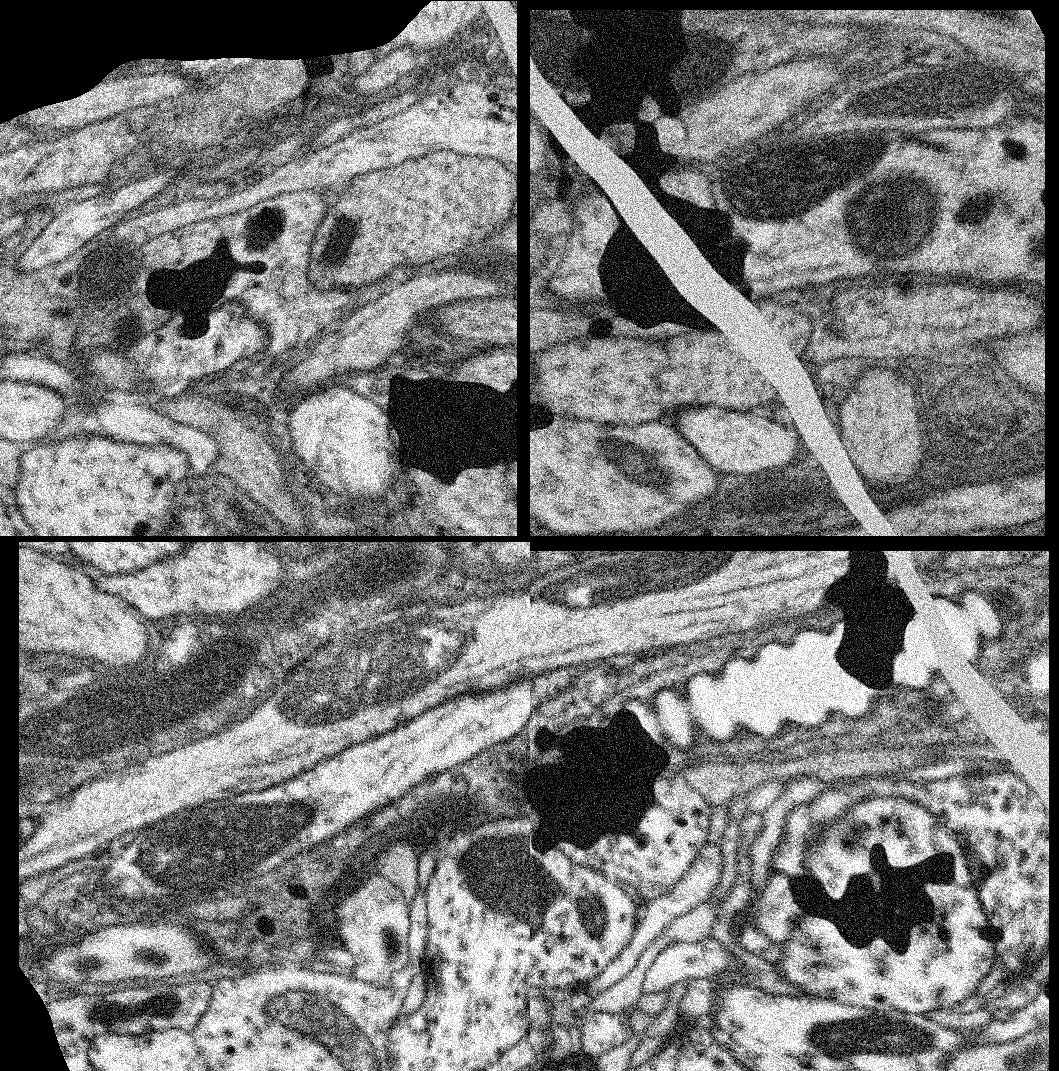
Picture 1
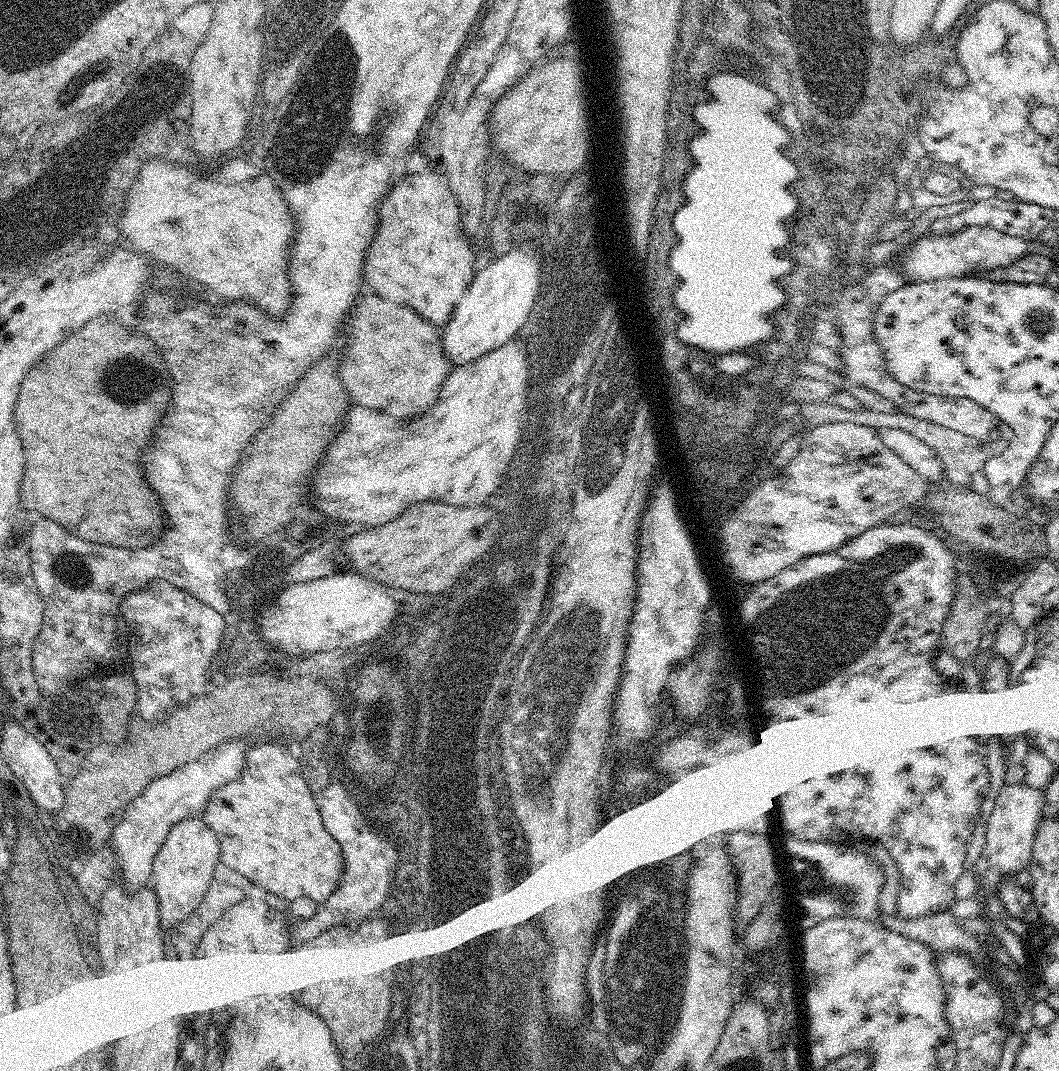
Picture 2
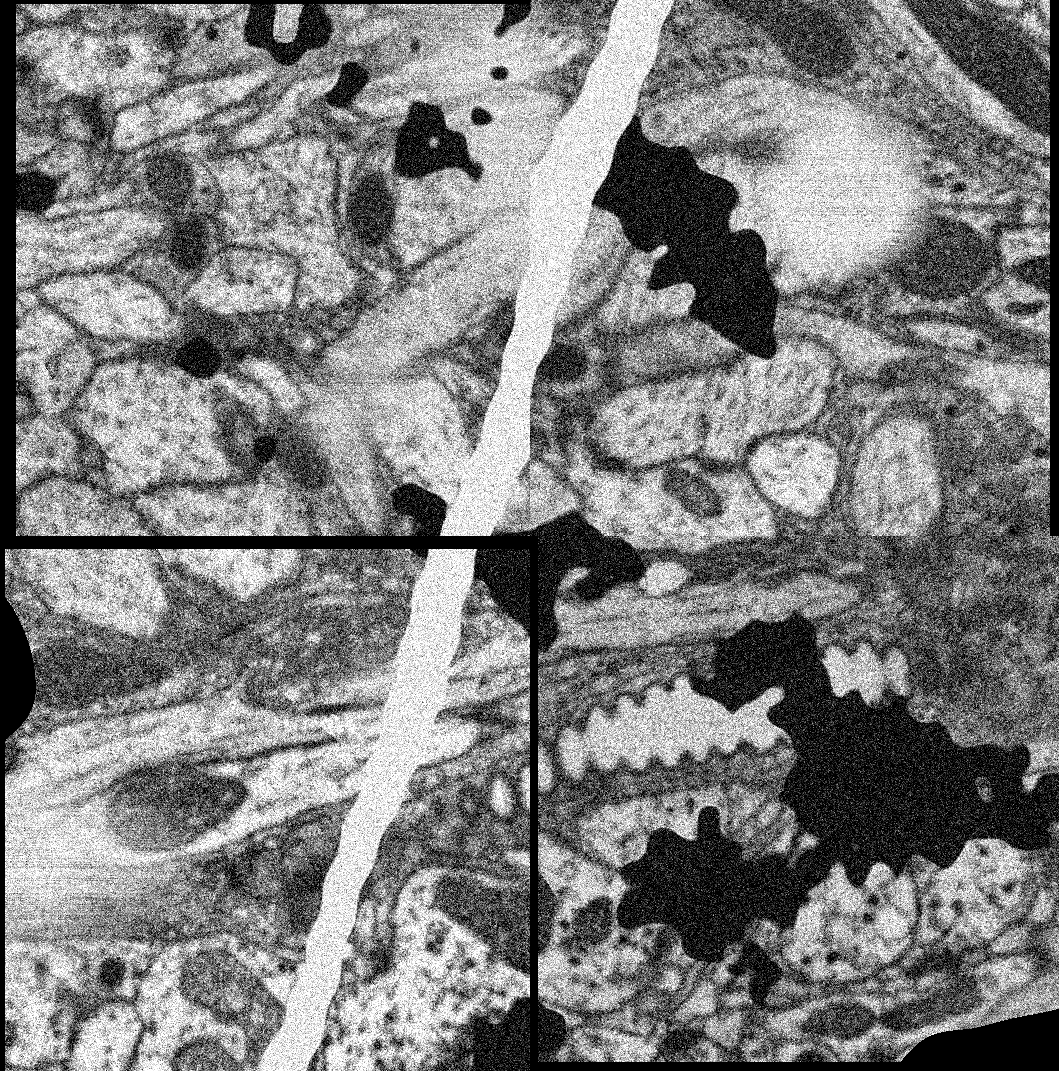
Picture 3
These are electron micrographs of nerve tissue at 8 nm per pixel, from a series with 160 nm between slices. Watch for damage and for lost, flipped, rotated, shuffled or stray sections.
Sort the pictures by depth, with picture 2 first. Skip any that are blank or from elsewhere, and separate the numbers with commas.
2, 1, 3

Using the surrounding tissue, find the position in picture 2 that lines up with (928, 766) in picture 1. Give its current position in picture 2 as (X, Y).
(873, 274)

